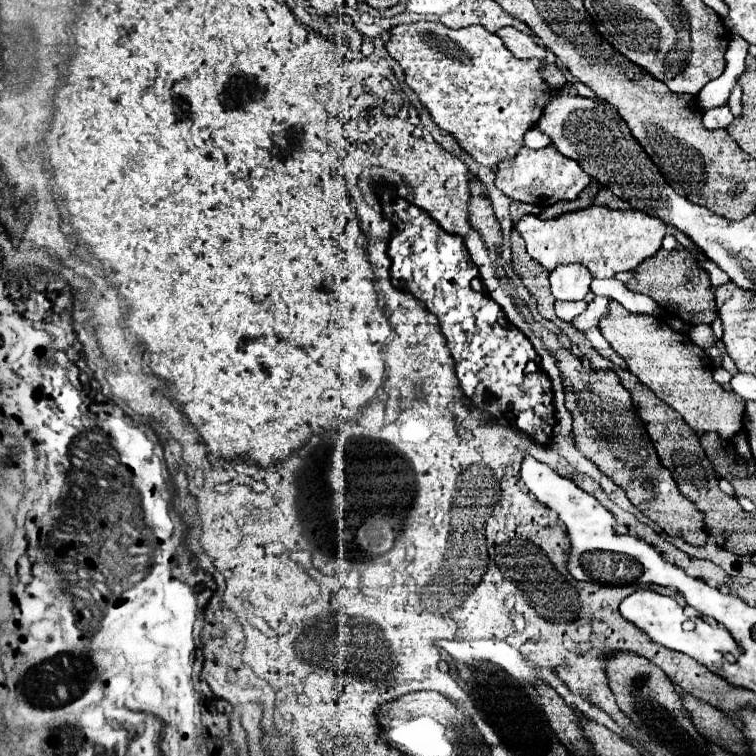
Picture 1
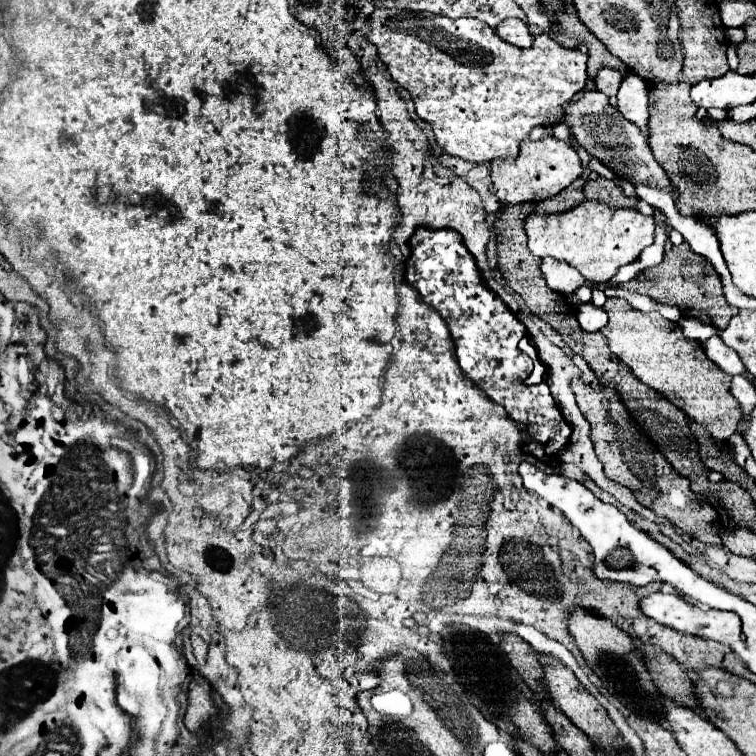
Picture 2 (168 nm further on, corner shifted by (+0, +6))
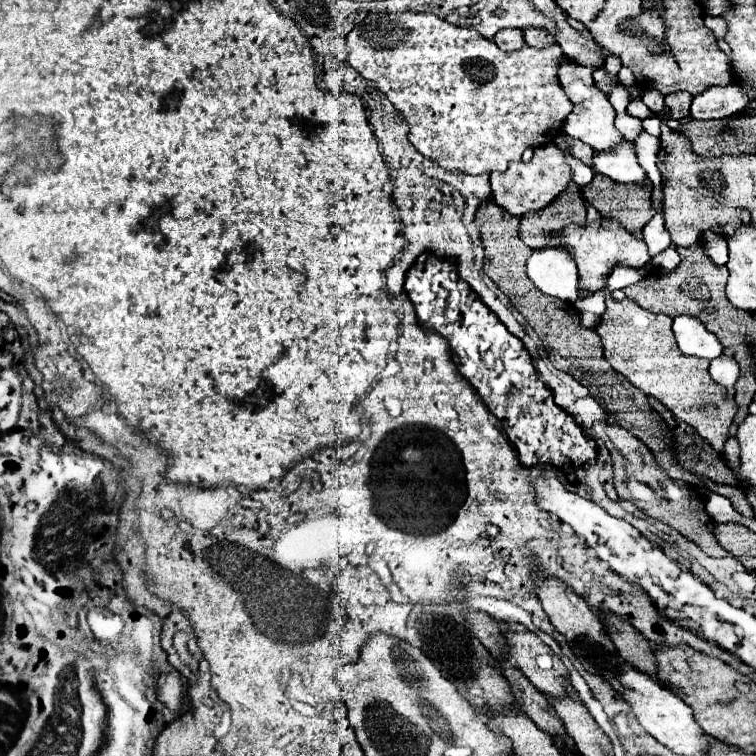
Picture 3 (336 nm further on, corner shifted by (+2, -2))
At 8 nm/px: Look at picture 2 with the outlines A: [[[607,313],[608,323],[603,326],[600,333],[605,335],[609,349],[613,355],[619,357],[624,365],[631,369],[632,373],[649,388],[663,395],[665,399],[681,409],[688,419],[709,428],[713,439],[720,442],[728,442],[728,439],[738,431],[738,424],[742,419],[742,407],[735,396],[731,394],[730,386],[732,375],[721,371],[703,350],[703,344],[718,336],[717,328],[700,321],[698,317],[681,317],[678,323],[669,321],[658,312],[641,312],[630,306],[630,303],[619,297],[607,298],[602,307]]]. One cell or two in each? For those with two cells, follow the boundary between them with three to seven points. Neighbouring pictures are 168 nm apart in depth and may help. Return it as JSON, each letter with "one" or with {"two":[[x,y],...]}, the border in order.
{"A":{"two":[[677,324],[687,338],[702,344]]}}

